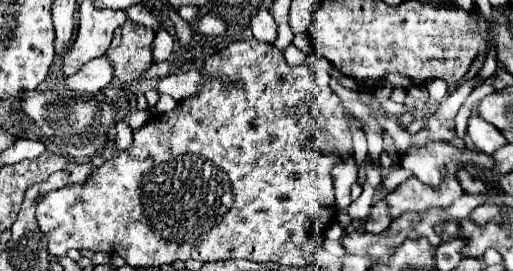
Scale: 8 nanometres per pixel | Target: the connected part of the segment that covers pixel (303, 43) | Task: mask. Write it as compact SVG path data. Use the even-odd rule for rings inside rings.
M300 33L300 35L294 35L294 41L292 41L292 45L296 47L296 49L300 49L302 53L306 53L306 55L310 55L314 49L312 49L312 45L310 45L310 35L308 33Z

